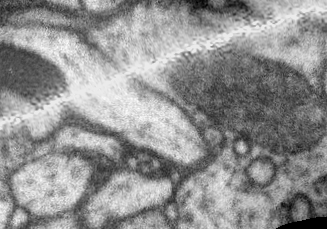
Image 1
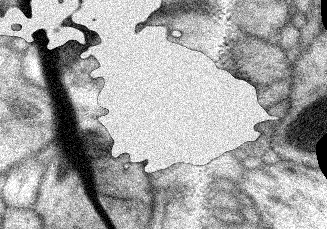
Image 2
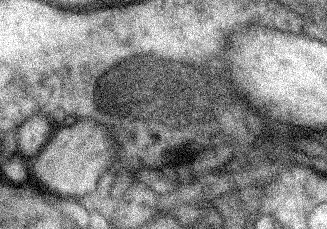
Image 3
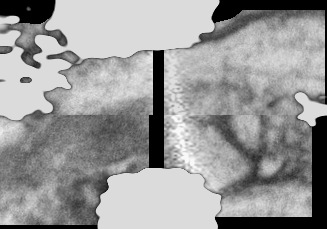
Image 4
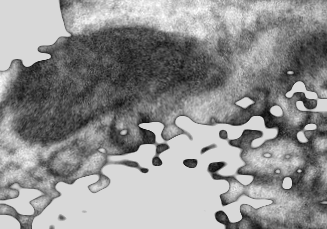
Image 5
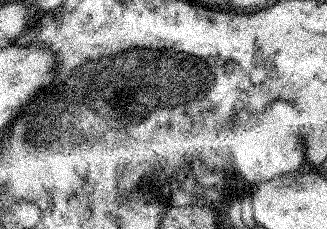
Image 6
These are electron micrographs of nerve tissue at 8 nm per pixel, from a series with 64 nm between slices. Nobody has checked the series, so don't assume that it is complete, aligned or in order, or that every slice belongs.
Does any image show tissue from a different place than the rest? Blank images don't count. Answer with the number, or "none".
2

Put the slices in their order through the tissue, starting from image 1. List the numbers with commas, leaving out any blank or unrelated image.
1, 5, 6, 4, 3

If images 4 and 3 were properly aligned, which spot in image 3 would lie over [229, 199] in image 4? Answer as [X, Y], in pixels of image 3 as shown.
[52, 201]

